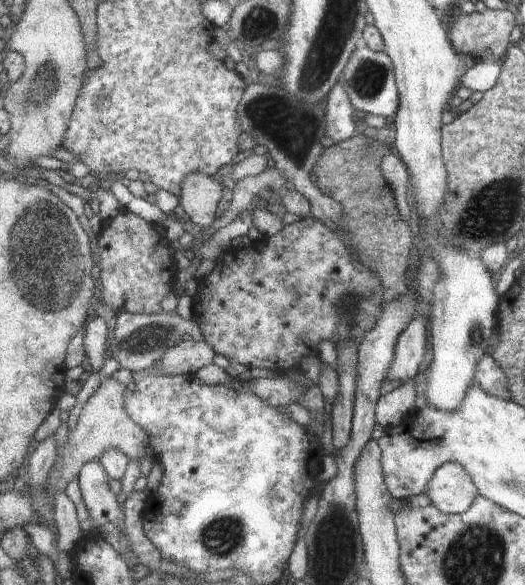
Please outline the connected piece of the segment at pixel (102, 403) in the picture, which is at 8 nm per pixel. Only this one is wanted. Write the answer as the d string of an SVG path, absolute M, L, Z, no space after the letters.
M109 376L104 379L93 396L82 409L79 421L69 434L67 443L63 446L63 455L55 473L52 475L52 498L56 491L66 489L70 481L78 478L83 466L89 462L98 462L109 448L122 449L132 460L143 458L151 451L150 433L145 426L136 422L126 406L126 397L131 393L129 387L117 379Z

